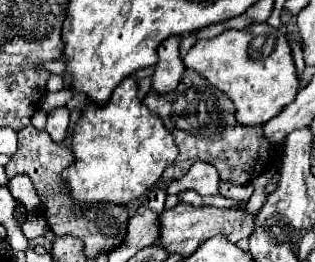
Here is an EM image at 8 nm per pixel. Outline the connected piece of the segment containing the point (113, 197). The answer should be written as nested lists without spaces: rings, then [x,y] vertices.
[[[127,77],[115,87],[107,107],[91,103],[81,115],[73,133],[73,153],[77,161],[63,171],[73,201],[77,205],[99,201],[125,205],[141,197],[159,181],[165,167],[177,159],[179,149],[159,115],[149,111],[139,99],[137,79]]]

